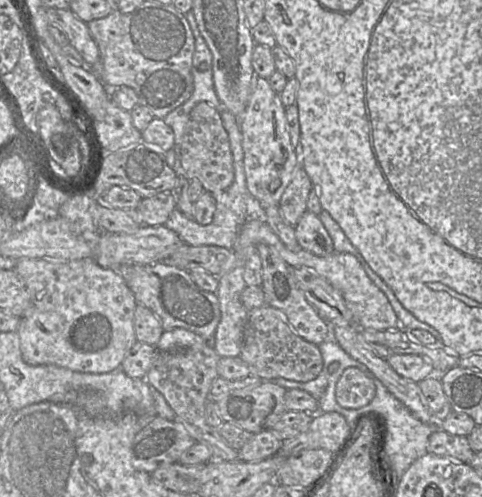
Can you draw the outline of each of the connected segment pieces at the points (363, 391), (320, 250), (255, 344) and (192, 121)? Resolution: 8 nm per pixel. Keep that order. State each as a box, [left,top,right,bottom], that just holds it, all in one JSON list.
[[335,367,375,409],[294,210,335,256],[239,305,324,382],[179,102,234,192]]

